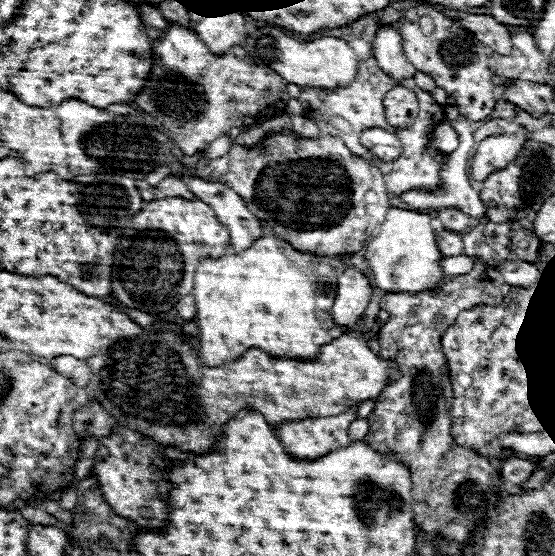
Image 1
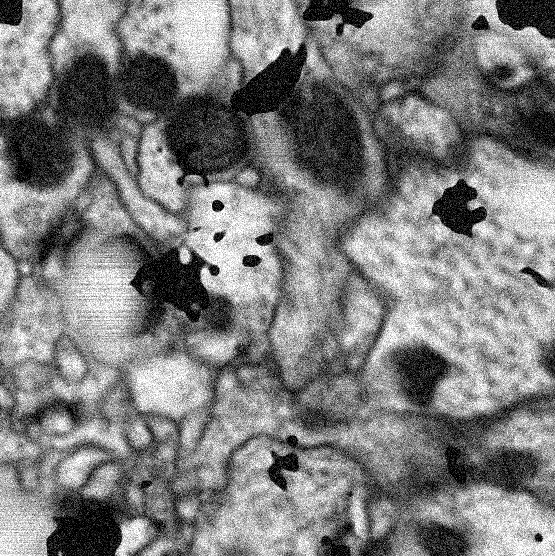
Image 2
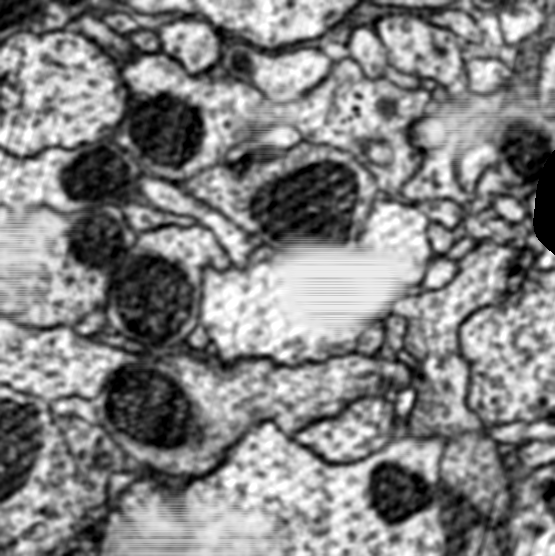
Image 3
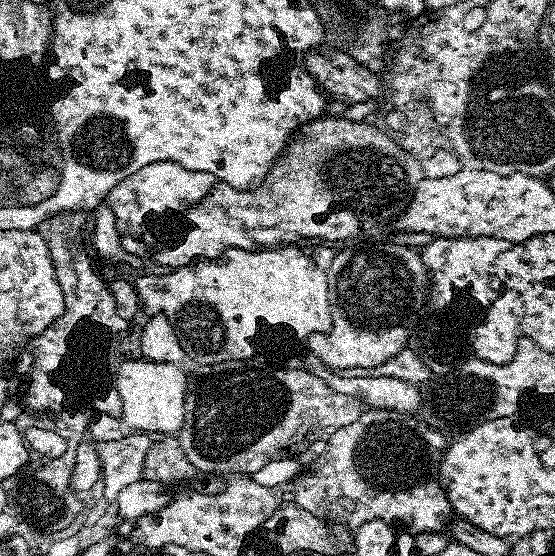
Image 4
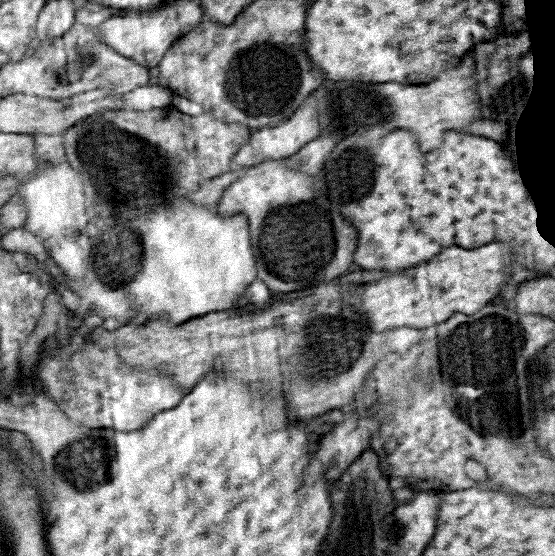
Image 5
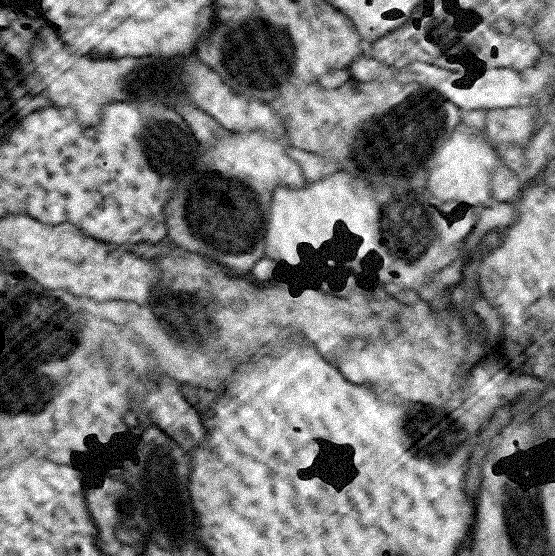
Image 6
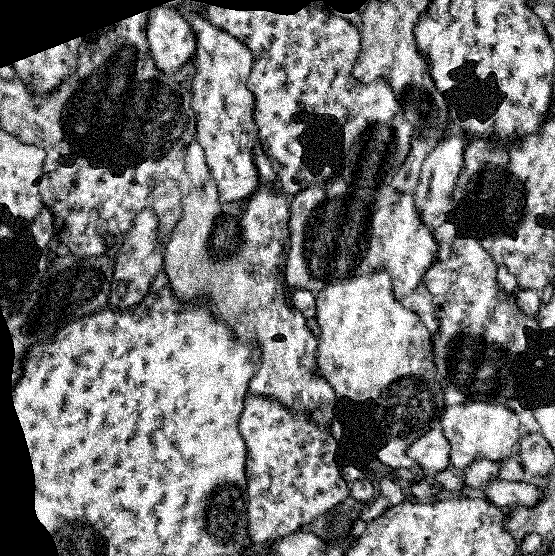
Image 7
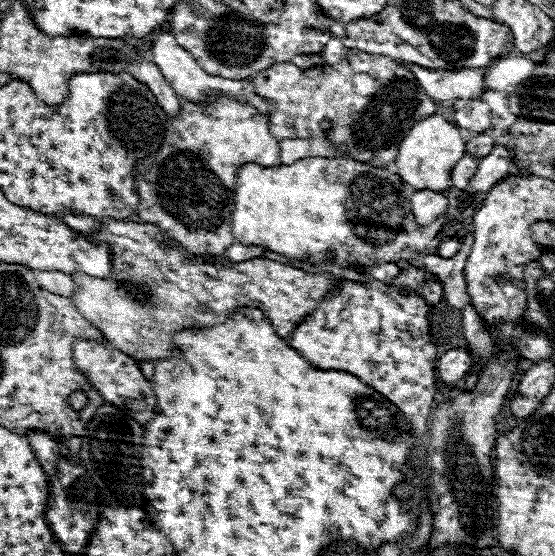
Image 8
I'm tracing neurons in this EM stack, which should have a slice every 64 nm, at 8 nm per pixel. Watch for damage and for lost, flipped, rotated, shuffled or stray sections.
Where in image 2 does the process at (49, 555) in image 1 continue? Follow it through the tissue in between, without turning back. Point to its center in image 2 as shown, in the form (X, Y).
(508, 66)

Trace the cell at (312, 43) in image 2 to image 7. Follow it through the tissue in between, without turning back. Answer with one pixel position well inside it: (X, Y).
(196, 168)

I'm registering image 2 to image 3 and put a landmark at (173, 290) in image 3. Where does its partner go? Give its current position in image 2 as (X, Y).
(200, 155)

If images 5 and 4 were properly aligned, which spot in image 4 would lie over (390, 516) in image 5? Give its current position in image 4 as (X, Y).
(379, 2)

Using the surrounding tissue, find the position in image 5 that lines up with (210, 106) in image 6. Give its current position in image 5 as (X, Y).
(310, 131)

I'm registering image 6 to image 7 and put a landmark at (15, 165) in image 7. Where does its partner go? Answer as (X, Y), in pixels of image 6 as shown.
(22, 473)

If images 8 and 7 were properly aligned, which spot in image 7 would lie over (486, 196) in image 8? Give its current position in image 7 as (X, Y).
(472, 497)

